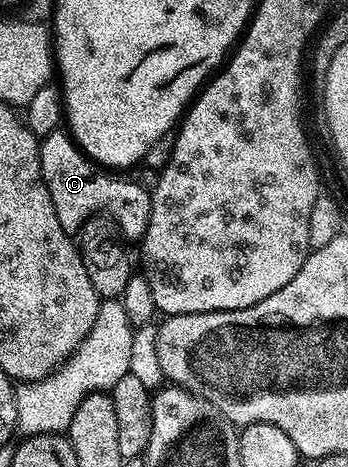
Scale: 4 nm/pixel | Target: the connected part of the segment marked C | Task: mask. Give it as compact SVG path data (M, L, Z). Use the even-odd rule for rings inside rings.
M66 130L49 132L41 137L38 153L42 177L48 186L48 194L52 194L52 206L56 206L56 218L60 218L60 226L64 226L66 232L77 233L87 220L101 214L109 216L118 225L119 233L127 241L141 241L150 221L150 192L147 189L125 178L118 177L117 180L113 171L91 160Z

